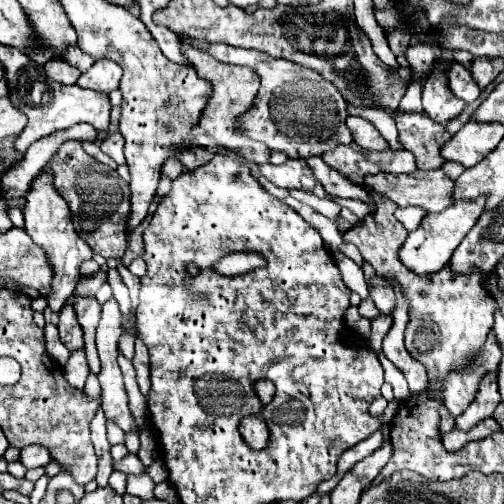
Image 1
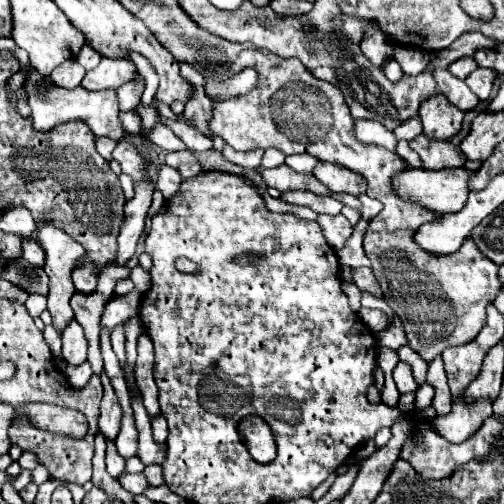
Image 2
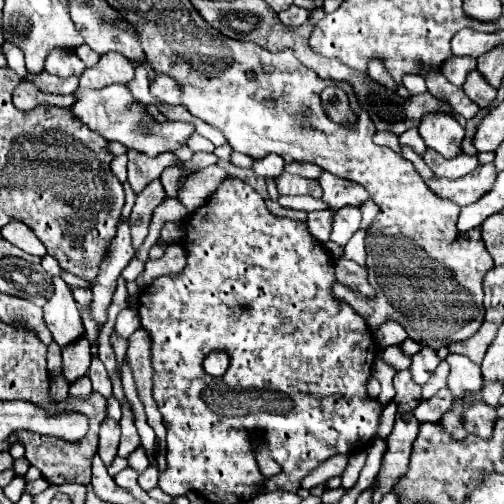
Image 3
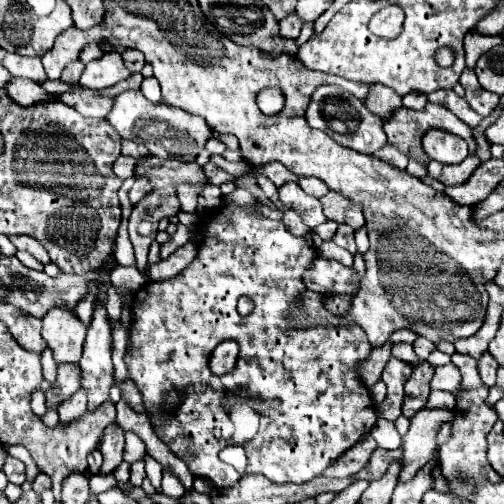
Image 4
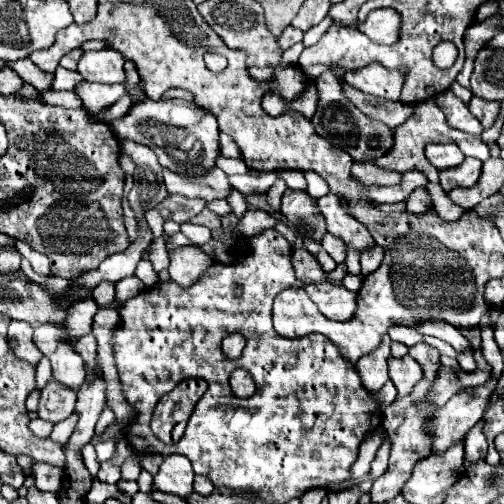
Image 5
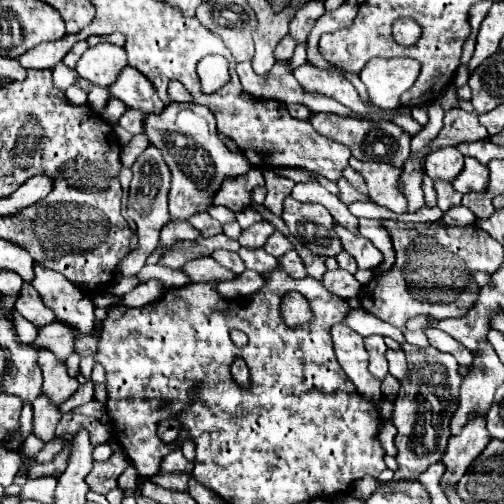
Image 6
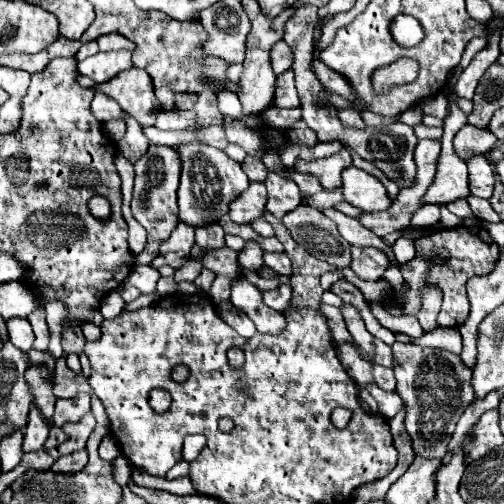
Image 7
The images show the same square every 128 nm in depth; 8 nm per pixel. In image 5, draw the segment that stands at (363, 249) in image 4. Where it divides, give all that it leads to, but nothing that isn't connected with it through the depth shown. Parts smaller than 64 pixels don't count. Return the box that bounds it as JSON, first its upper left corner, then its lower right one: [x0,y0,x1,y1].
[360,245,384,277]

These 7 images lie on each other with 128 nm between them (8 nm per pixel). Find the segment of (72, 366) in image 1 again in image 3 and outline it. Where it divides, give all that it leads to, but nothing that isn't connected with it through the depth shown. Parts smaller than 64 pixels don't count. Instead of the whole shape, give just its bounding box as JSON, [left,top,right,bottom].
[70,376,92,398]

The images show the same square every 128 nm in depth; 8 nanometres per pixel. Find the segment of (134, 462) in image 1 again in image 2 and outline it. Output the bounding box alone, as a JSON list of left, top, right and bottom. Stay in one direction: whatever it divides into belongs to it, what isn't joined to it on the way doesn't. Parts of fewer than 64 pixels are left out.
[105,441,126,478]

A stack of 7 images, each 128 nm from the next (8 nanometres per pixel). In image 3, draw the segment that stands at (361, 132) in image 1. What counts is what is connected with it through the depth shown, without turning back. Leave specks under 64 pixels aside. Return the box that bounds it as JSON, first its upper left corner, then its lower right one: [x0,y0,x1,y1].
[374,132,400,152]

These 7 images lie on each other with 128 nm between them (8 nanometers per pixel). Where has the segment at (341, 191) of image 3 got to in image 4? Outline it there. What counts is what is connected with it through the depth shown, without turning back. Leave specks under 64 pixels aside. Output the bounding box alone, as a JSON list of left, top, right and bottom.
[320,190,364,228]

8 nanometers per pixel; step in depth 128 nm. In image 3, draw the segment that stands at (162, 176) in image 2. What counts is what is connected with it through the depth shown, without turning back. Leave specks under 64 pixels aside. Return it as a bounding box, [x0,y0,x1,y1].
[178,166,228,212]

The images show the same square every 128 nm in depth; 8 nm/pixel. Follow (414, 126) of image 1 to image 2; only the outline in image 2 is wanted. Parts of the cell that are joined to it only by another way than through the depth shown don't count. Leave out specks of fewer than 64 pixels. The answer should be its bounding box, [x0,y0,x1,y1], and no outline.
[408,132,464,170]

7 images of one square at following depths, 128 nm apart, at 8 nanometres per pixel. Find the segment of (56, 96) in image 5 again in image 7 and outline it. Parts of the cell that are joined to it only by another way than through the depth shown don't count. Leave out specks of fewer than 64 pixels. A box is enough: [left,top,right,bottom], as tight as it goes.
[91,70,248,228]

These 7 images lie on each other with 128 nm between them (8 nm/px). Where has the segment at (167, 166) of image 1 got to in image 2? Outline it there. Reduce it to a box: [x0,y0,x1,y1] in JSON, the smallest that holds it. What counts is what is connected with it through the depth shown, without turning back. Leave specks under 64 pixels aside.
[166,150,202,178]

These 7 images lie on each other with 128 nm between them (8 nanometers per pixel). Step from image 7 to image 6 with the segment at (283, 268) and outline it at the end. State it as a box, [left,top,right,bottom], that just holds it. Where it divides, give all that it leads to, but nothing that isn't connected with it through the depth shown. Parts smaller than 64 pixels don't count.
[280,250,306,278]

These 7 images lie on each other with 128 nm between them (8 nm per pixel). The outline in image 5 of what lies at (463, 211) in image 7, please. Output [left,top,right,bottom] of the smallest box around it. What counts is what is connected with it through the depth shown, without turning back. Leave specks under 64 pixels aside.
[376,100,490,182]

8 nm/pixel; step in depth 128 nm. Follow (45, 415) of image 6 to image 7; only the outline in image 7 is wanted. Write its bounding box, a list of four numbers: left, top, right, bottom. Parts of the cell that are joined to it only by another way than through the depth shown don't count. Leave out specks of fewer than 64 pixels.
[24,406,50,452]

